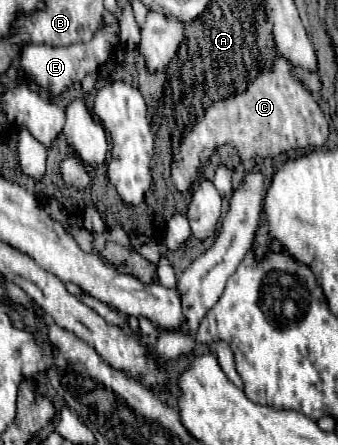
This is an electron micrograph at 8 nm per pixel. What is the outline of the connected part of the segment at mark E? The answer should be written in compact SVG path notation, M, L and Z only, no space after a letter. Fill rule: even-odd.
M105 25L103 29L99 29L91 41L87 43L75 43L69 47L49 47L49 45L27 45L21 51L21 59L19 59L19 69L35 79L39 85L43 85L43 89L47 89L53 95L63 93L69 85L73 85L75 81L83 81L83 77L87 73L95 73L101 65L107 63L107 59L111 57L115 45L119 43L119 27L117 25Z

